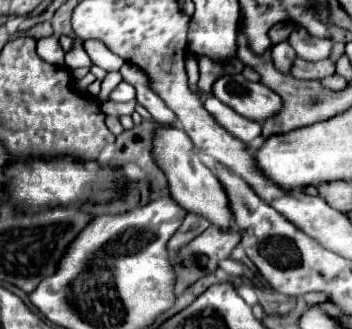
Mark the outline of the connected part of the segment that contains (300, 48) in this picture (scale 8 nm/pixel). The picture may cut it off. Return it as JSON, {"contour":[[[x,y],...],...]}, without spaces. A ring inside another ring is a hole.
{"contour":[[[296,25],[292,35],[290,35],[290,45],[294,47],[296,55],[306,59],[306,61],[318,61],[318,59],[326,59],[326,53],[330,53],[330,41],[326,39],[316,39],[312,37],[304,27]]]}

